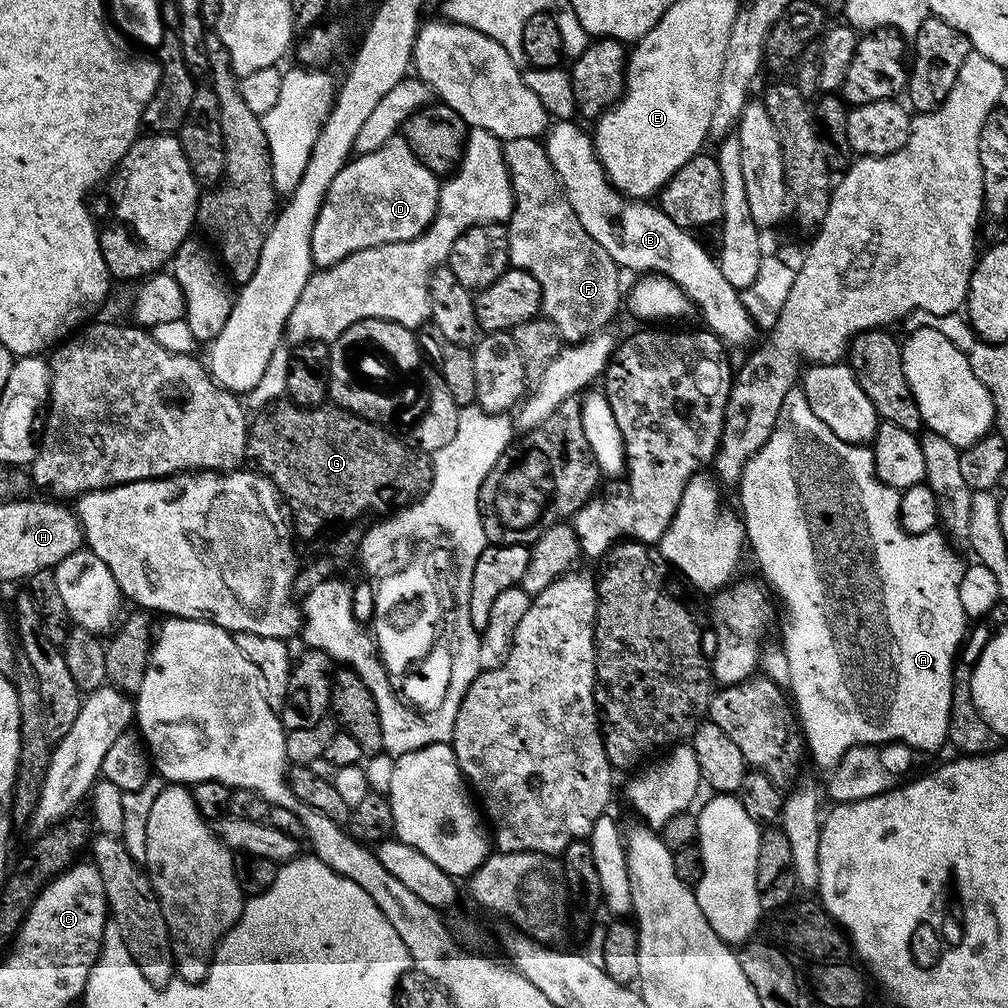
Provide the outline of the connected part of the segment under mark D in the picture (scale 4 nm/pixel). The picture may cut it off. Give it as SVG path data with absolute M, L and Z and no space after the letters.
M400 134L392 136L381 148L370 154L349 159L338 170L334 182L326 185L326 191L328 193L325 194L324 201L319 201L318 218L312 231L312 263L320 268L328 268L342 258L370 246L415 240L432 225L436 208L440 205L440 184L436 173L418 162L418 158Z

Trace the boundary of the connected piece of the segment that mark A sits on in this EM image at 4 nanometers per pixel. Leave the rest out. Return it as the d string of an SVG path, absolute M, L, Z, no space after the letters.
M791 392L780 407L776 429L770 438L748 461L740 475L740 508L746 540L750 552L756 555L766 579L772 583L784 608L788 611L788 625L784 628L782 647L790 662L788 684L792 688L794 711L804 733L807 751L812 760L823 770L831 769L834 757L855 744L907 744L920 752L932 752L947 743L950 722L950 706L953 700L953 666L968 632L968 617L958 598L958 586L966 564L948 546L947 537L937 529L913 535L900 525L900 492L889 484L883 484L876 474L876 463L871 447L863 444L847 444L810 410L803 394Z

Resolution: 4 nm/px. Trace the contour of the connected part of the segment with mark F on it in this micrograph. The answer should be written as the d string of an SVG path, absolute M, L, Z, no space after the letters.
M514 138L503 141L503 145L512 177L512 218L507 221L511 267L526 270L538 278L540 307L543 315L557 327L561 341L589 340L596 333L605 331L608 323L615 318L616 311L622 308L621 269L614 258L610 258L610 254L606 254L606 250L602 250L602 246L598 246L598 242L594 242L594 238L582 230L582 222L578 222L570 206L568 195L564 193L564 187L560 185L556 171L544 152L543 143L537 138Z

